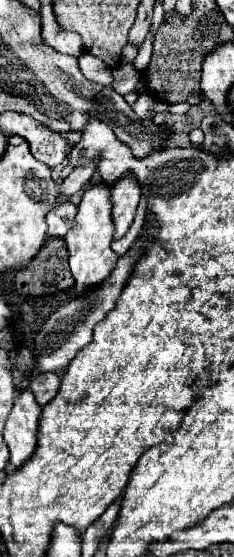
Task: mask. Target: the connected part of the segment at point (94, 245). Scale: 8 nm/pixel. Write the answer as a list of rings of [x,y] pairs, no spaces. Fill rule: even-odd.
[[[94,183],[90,185],[82,201],[78,205],[78,213],[74,221],[70,221],[70,231],[66,233],[64,241],[68,245],[70,253],[70,271],[76,279],[76,293],[84,293],[86,289],[102,283],[110,275],[110,271],[116,267],[116,253],[112,251],[114,241],[114,225],[112,225],[112,187],[110,183]]]

